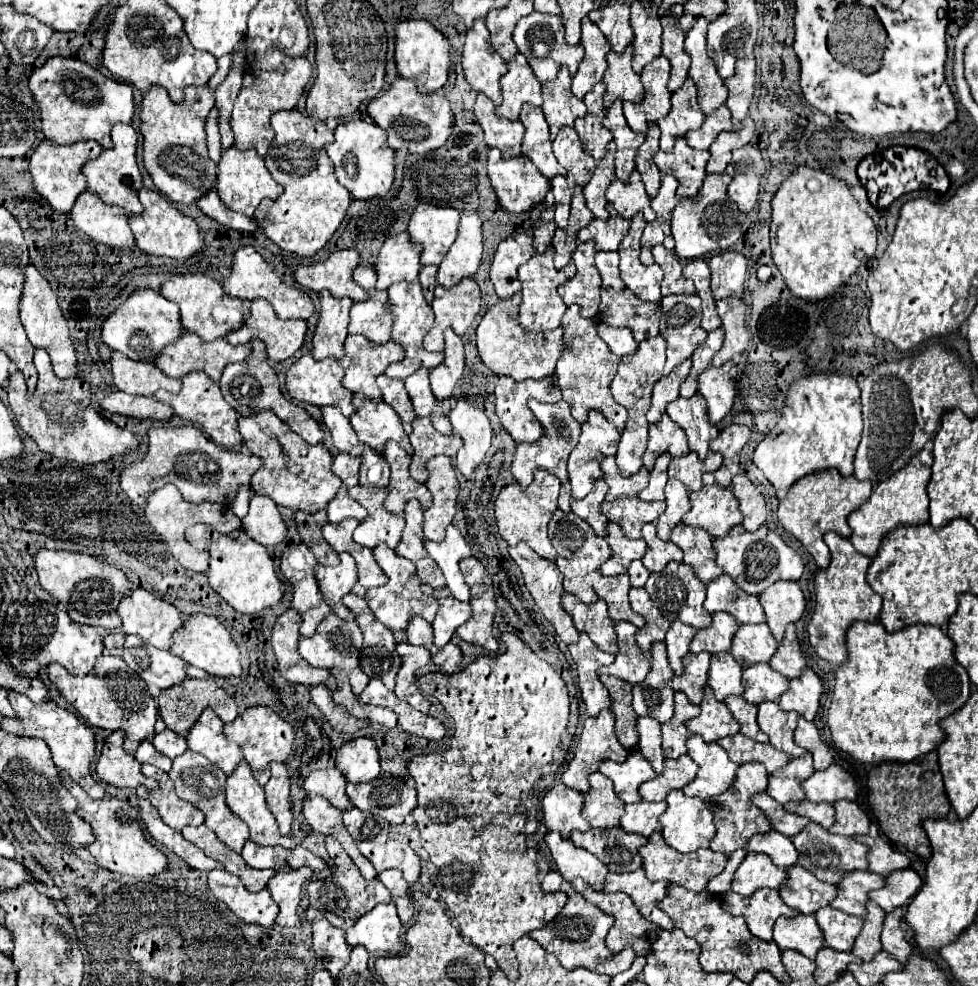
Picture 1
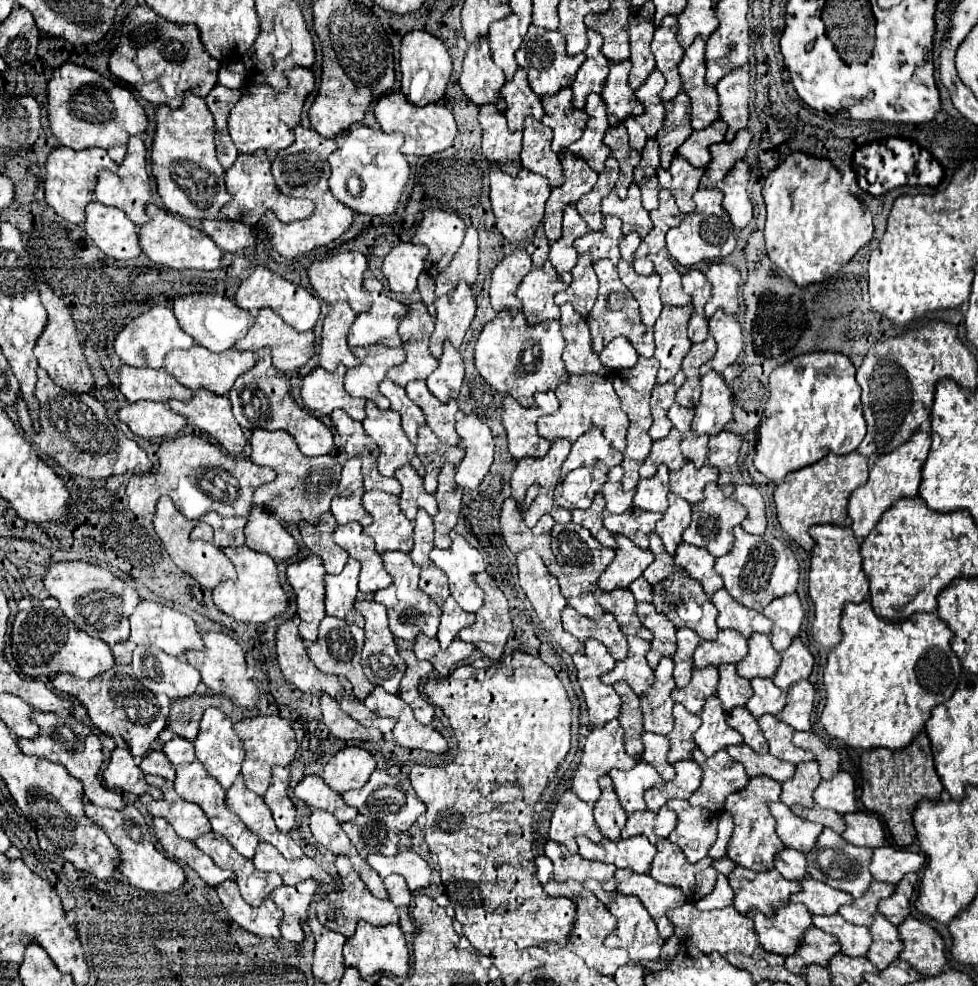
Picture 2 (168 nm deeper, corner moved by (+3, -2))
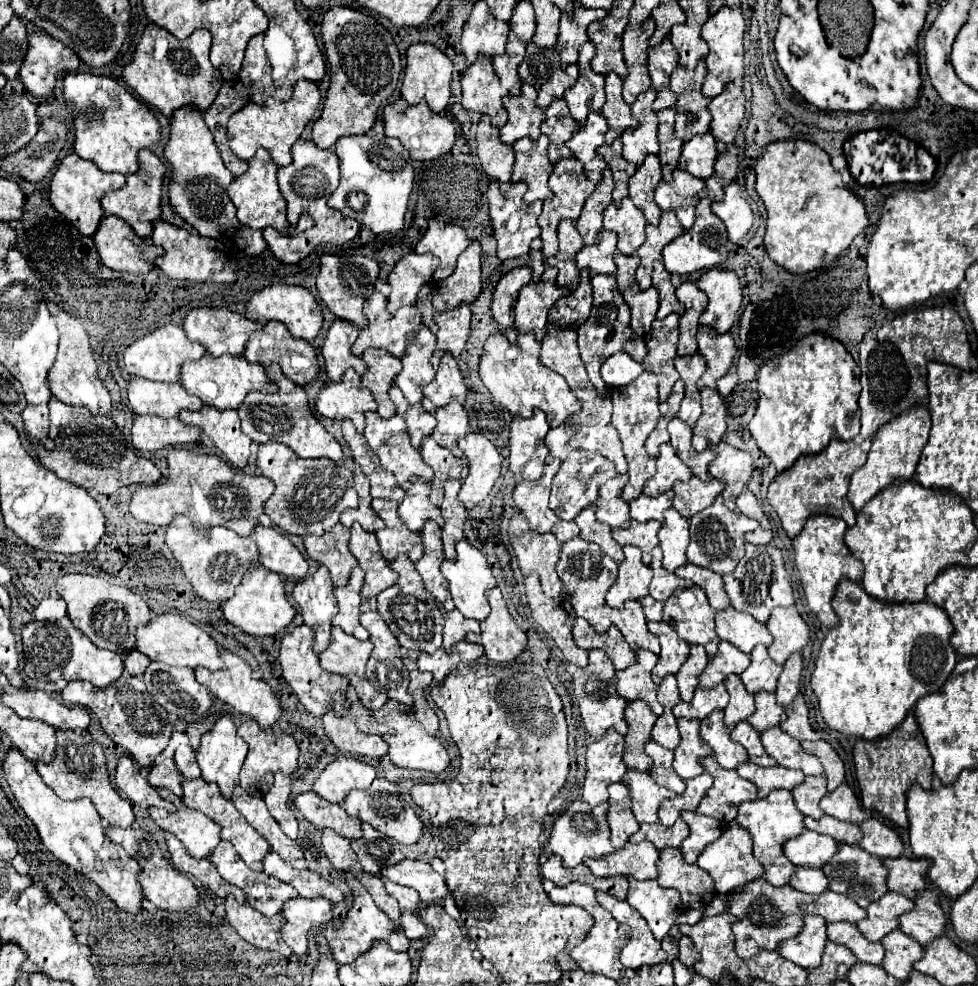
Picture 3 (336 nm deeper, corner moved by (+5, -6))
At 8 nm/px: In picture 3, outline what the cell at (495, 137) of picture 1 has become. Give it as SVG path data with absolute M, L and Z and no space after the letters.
M486 115L480 117L476 143L478 143L478 157L486 175L500 183L508 183L514 165L514 151L512 145L504 145L500 141L500 129L492 127Z

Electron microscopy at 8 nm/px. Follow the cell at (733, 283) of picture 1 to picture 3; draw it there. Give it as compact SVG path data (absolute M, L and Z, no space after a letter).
M710 269L698 279L698 287L708 295L708 305L700 315L700 325L728 333L742 305L742 287L736 273Z

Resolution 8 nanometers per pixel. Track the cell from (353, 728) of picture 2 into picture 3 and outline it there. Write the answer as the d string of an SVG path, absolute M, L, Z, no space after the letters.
M328 711L324 717L324 731L328 739L340 749L342 753L352 753L360 757L384 757L388 753L388 745L380 735L362 733L354 719L350 717L336 717L334 711Z

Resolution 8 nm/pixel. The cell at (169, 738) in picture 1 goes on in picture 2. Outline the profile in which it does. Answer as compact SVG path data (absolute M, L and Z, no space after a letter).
M174 737L172 741L164 743L164 745L162 745L162 751L168 755L168 759L170 759L174 765L180 765L180 763L192 763L192 761L196 761L192 741L182 739L182 737Z

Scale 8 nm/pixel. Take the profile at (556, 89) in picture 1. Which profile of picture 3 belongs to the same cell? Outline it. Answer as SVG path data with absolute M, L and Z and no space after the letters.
M556 99L544 113L544 123L542 123L542 133L548 135L550 147L548 147L548 159L552 165L556 165L564 157L572 157L572 151L564 147L564 143L574 135L578 129L578 123L572 119L566 101Z

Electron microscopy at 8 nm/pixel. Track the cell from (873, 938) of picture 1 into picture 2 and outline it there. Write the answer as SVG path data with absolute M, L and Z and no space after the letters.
M878 913L878 915L874 915L870 933L872 933L872 945L870 945L870 951L866 953L866 957L872 961L874 967L886 969L902 951L902 943L898 939L898 929Z

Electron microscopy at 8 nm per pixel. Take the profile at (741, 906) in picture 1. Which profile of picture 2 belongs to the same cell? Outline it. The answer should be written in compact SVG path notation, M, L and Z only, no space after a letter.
M786 903L770 917L760 911L748 911L746 917L754 919L758 943L762 943L766 951L780 955L794 953L802 933L812 925L812 915L802 903Z

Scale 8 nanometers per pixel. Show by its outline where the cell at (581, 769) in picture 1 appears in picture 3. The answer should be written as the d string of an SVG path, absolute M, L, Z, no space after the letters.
M612 729L604 733L602 739L588 745L586 753L586 779L582 787L584 799L596 807L608 799L608 785L618 783L626 775L626 765L622 763L624 737Z

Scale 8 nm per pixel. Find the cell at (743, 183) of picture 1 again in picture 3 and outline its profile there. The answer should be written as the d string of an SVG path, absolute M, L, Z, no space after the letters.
M736 181L728 183L724 187L724 199L718 201L718 203L712 203L712 211L726 225L730 241L738 241L740 237L744 237L750 231L752 223L754 223L752 207L742 197L740 185Z

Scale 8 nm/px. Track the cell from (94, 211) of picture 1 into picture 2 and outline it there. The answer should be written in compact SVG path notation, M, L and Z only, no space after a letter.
M92 201L86 207L84 229L112 259L132 259L142 253L138 245L138 227L116 207Z

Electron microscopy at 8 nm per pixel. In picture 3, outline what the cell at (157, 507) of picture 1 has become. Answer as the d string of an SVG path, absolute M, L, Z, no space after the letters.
M178 515L174 523L166 527L166 543L172 549L176 561L182 565L182 571L192 583L194 591L216 607L234 595L234 587L240 585L242 575L258 563L258 547L252 537L240 537L226 527L212 527L208 537L198 537L192 521L182 515Z

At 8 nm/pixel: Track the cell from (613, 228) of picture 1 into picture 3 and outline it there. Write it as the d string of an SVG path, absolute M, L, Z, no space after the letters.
M602 231L598 235L596 245L586 245L576 255L578 269L588 269L590 275L614 275L614 251L616 251L616 235L610 231Z

